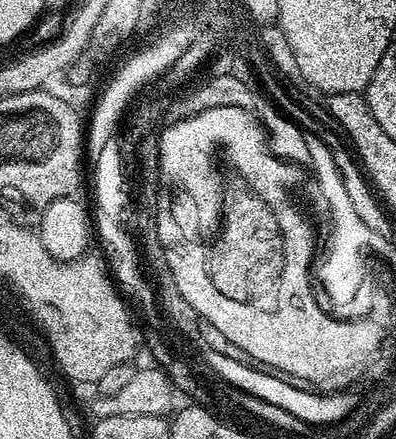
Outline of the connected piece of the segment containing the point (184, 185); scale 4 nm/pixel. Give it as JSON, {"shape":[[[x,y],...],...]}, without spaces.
{"shape":[[[215,108],[214,110],[206,110],[205,112],[199,112],[196,116],[186,116],[184,120],[178,121],[176,124],[171,124],[168,127],[164,128],[163,131],[159,133],[160,135],[160,182],[159,182],[159,196],[157,198],[157,218],[156,218],[156,237],[155,243],[160,243],[160,248],[164,251],[164,260],[168,263],[168,272],[172,275],[172,280],[176,283],[175,291],[180,294],[182,298],[186,300],[194,308],[200,317],[201,321],[207,326],[213,327],[217,330],[220,330],[222,334],[226,336],[230,342],[241,347],[242,350],[246,350],[247,354],[250,354],[251,357],[256,358],[259,363],[264,363],[266,366],[274,367],[277,370],[277,373],[283,374],[285,377],[295,379],[297,376],[305,376],[306,379],[315,380],[318,384],[323,385],[339,385],[344,384],[345,376],[347,375],[347,371],[350,365],[353,365],[362,358],[362,354],[360,352],[346,352],[346,350],[350,350],[350,344],[346,342],[346,340],[342,340],[342,338],[346,338],[346,334],[350,334],[350,318],[340,318],[340,320],[335,320],[332,316],[327,316],[326,313],[320,309],[320,304],[316,301],[316,296],[312,293],[312,284],[308,281],[308,274],[310,278],[310,269],[314,264],[314,256],[312,258],[312,251],[317,251],[318,244],[316,246],[315,242],[312,241],[312,228],[308,225],[308,220],[303,216],[302,213],[296,209],[296,204],[294,201],[288,197],[288,188],[292,188],[296,183],[300,180],[300,172],[301,169],[297,167],[297,165],[287,161],[280,159],[271,151],[269,145],[266,143],[266,133],[258,123],[255,116],[252,115],[251,112],[247,112],[244,108]]]}

